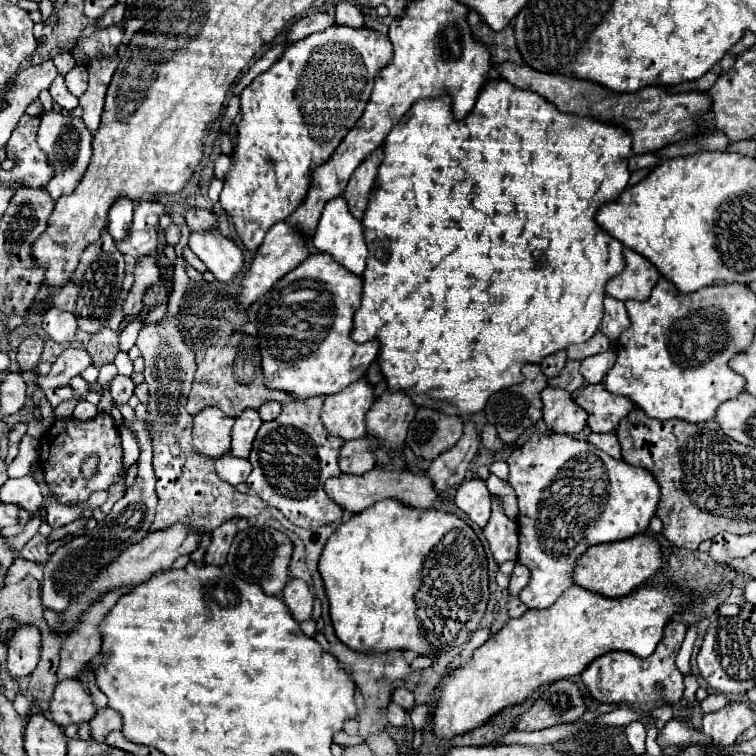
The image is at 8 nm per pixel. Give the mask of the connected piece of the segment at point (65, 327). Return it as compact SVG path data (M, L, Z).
M51 306L45 312L41 326L47 332L47 336L53 338L55 342L71 342L75 340L75 332L77 332L77 318L63 308Z

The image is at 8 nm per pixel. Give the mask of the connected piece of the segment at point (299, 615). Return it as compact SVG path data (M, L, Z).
M289 580L287 586L283 588L281 592L283 596L283 602L287 604L287 608L291 610L291 616L297 620L297 622L303 622L311 616L311 610L313 610L313 596L311 596L311 590L307 586L307 582L303 580Z

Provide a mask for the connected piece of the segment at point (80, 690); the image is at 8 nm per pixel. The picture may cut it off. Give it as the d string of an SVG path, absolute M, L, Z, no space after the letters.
M65 680L57 684L49 712L51 720L57 726L65 728L69 724L91 722L91 718L95 716L95 706L79 680Z

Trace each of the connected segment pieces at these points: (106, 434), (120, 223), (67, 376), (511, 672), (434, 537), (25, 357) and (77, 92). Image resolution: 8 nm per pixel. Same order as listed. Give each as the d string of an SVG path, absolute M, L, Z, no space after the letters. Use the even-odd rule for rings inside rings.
M105 412L85 422L79 422L75 416L57 418L55 424L47 430L47 434L43 434L39 440L39 464L43 468L45 482L51 488L55 500L65 506L77 506L85 502L89 494L97 490L105 490L107 486L117 482L123 468L121 456L123 456L123 450L121 450L119 430L115 426L115 420ZM91 454L99 454L101 458L99 474L93 480L85 482L81 476L81 462Z
M119 198L119 202L115 202L115 206L111 206L109 210L109 234L115 240L123 240L127 238L127 228L131 226L131 218L133 218L133 202L131 198Z
M65 350L57 360L55 364L51 366L49 374L45 376L39 376L35 380L35 384L41 388L41 390L47 390L47 388L61 388L61 386L67 386L67 382L81 374L87 366L91 366L91 356L87 354L87 350Z
M643 584L623 598L607 598L571 586L549 608L527 610L521 618L509 620L473 652L469 662L449 674L437 694L431 732L443 740L471 732L505 708L523 704L537 688L581 674L595 658L607 652L621 650L649 656L663 638L665 624L673 616L681 616L695 600L697 596L669 590L663 584Z
M383 500L377 502L375 506L353 514L345 524L341 524L325 542L323 552L319 556L319 574L323 578L323 586L325 586L325 594L329 598L329 616L335 628L337 638L349 646L355 652L387 652L387 650L413 650L419 656L441 656L449 650L457 650L461 648L473 630L477 630L481 616L485 612L487 600L489 600L489 588L487 588L487 558L485 558L485 550L481 546L481 540L477 538L477 534L473 532L473 528L463 522L461 518L457 518L455 514L447 514L447 512L437 512L437 510L415 510L409 506L403 506L401 502L395 500Z
M39 336L25 338L17 350L19 370L33 370L41 360L41 352L43 352L43 340Z
M75 66L67 76L65 76L65 86L73 96L81 96L87 90L87 68Z

